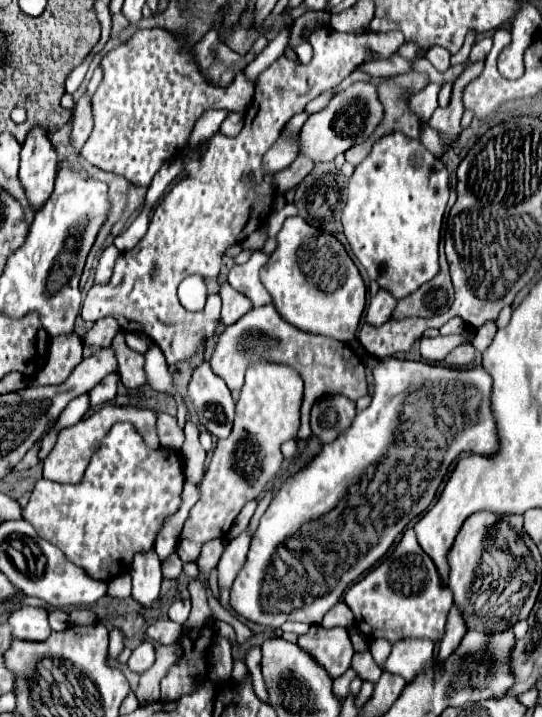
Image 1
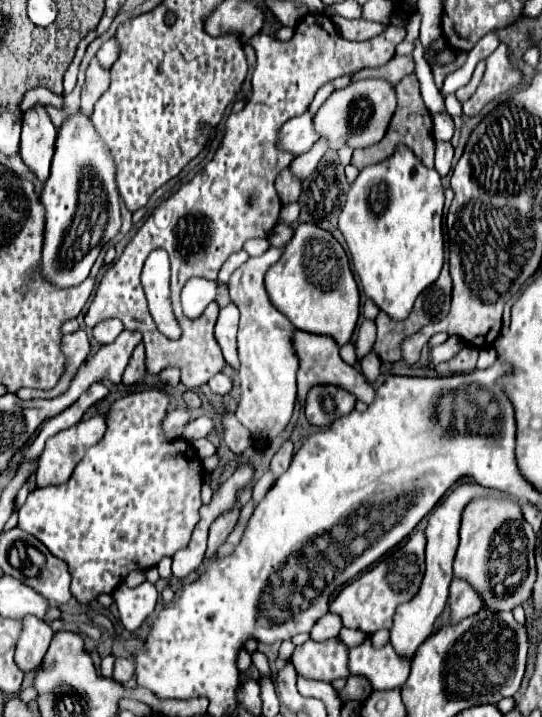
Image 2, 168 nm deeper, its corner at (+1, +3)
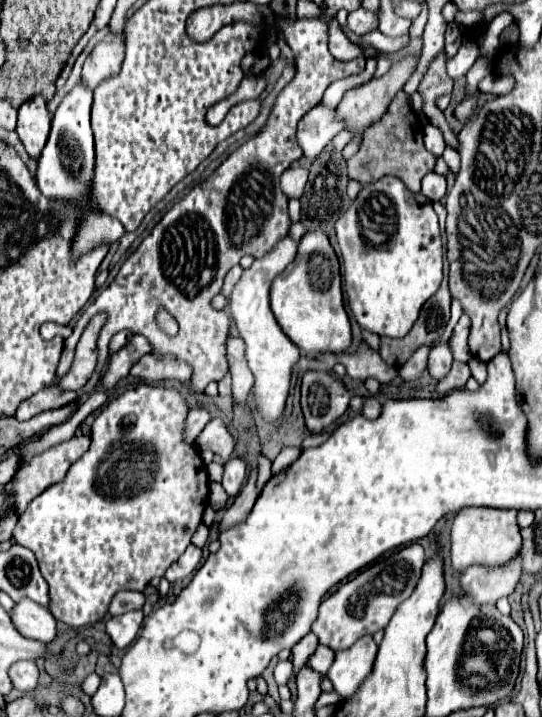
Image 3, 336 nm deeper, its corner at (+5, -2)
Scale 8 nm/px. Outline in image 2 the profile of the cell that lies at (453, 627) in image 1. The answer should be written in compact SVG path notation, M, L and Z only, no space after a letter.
M454 578L450 584L450 596L448 596L448 604L450 604L450 622L462 622L464 618L476 614L482 608L482 600L478 598L478 594L474 592L474 588L470 588L470 584L466 584L464 580Z

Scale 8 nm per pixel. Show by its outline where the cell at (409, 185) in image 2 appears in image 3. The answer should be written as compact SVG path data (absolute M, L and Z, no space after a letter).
M382 177L376 183L366 185L350 209L336 221L336 237L342 251L343 283L348 305L360 329L376 333L380 337L404 337L422 305L438 291L442 281L442 241L438 229L438 217L430 199L422 193L412 193L398 177Z

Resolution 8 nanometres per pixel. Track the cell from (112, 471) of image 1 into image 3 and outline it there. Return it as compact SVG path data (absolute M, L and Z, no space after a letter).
M138 385L132 387L128 391L124 391L120 397L112 399L102 411L100 415L94 419L92 423L92 433L90 433L90 449L68 469L66 477L60 483L54 483L52 487L48 487L42 495L38 495L28 509L20 515L18 525L14 529L14 541L26 549L30 549L36 555L38 567L42 577L48 583L48 593L50 593L50 613L54 615L56 621L62 621L70 627L90 627L96 621L102 621L108 613L108 605L112 601L112 597L118 591L130 589L130 591L144 591L146 585L154 579L154 577L164 577L166 569L186 551L186 547L190 545L192 535L196 533L198 525L202 523L202 513L206 509L208 503L208 473L204 467L204 461L196 449L194 443L186 443L184 441L184 425L186 425L186 413L188 413L188 403L186 399L180 395L178 389L172 387L156 387L156 385Z

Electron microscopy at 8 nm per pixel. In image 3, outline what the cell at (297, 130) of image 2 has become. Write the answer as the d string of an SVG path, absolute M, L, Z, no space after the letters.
M326 105L314 107L310 113L306 113L298 125L298 145L304 151L304 157L316 159L320 151L342 131L346 129L346 123L336 115L336 109L330 109Z

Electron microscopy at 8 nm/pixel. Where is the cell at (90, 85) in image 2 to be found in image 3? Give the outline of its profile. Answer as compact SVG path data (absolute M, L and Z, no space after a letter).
M108 33L88 55L82 71L82 79L90 89L96 89L106 77L118 75L124 61L124 33Z

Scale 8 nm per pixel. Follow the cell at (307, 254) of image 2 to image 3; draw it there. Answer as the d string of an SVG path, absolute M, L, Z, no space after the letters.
M308 231L296 255L294 265L286 273L274 279L270 301L272 313L286 333L290 341L302 353L342 353L352 343L350 321L342 301L342 287L340 287L340 265L338 257L322 231Z

